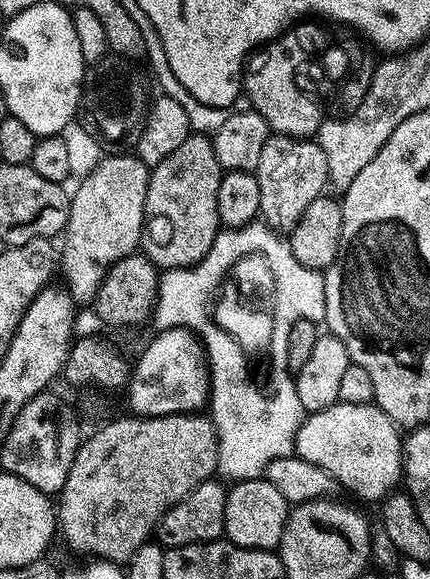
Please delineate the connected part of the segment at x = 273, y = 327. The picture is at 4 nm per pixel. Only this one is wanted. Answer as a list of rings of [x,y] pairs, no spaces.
[[[290,261],[290,265],[284,267],[284,281],[286,285],[282,285],[280,295],[272,295],[272,301],[268,301],[270,317],[256,317],[256,327],[252,329],[254,333],[200,333],[197,338],[200,340],[204,348],[204,356],[208,364],[208,376],[210,378],[210,387],[208,390],[208,415],[214,420],[214,427],[218,430],[218,471],[226,474],[230,481],[241,481],[243,479],[256,479],[265,472],[266,466],[272,461],[276,461],[276,457],[288,457],[295,454],[294,438],[300,429],[304,418],[304,412],[300,405],[300,397],[296,393],[296,385],[294,384],[295,376],[288,367],[288,339],[292,330],[292,325],[301,319],[310,319],[313,321],[322,321],[326,317],[326,298],[324,297],[324,289],[326,281],[323,272],[314,271],[310,267],[300,265],[300,261]]]

